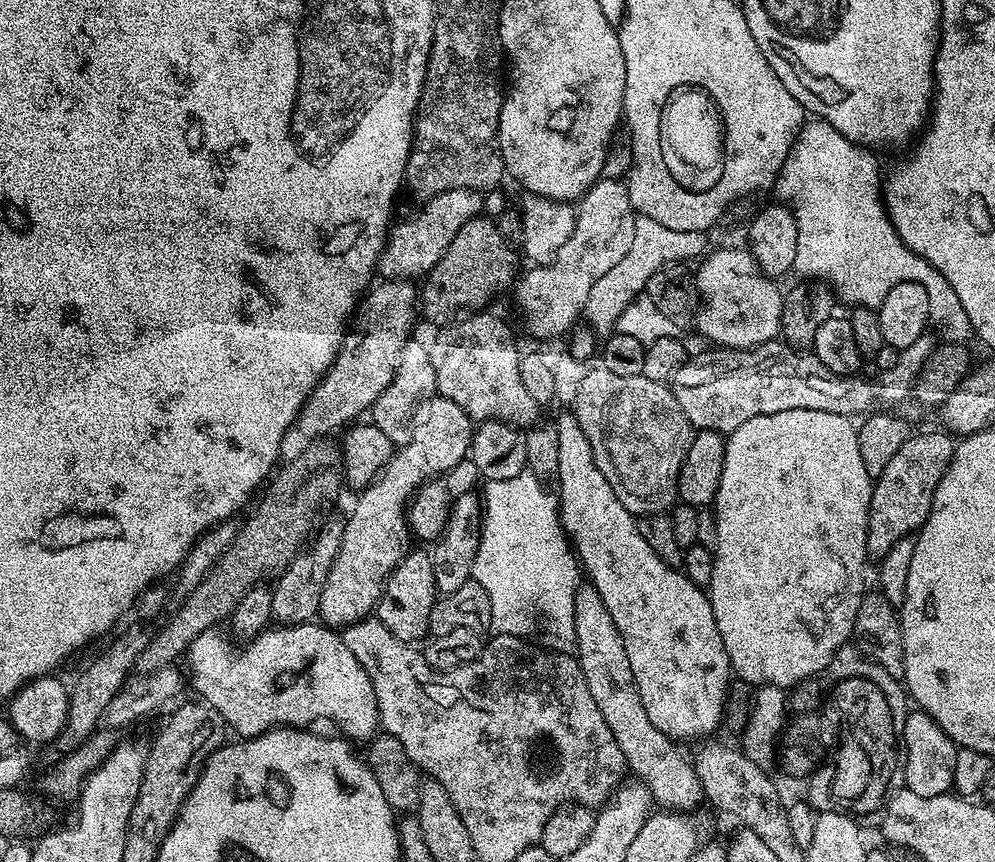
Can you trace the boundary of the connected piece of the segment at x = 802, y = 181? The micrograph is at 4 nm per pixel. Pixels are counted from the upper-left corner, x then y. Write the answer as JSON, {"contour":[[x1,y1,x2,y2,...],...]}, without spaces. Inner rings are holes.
{"contour":[[812,118,800,128,800,133,796,135,790,154,786,154,786,162,776,176,774,185,775,199,792,203,791,210,800,235,801,253,798,257,798,272,804,275,801,277,829,285,837,301,845,300,848,306,858,308,879,309,886,294,890,294,894,286,902,282,918,282,928,291,929,323,933,327,940,326,939,330,936,330,937,335,947,344,969,347,977,339,965,307,962,306,958,294,950,286,950,282,946,281,945,276,930,266,925,259,910,251,892,229,888,210,884,207,882,172,880,176,880,168,876,165,875,158,868,152,871,151,865,145,856,144,850,138,838,134,838,130,834,130,834,126,830,126,830,122,825,120],[815,236,820,236,820,252,808,252,812,248,812,239]]}

